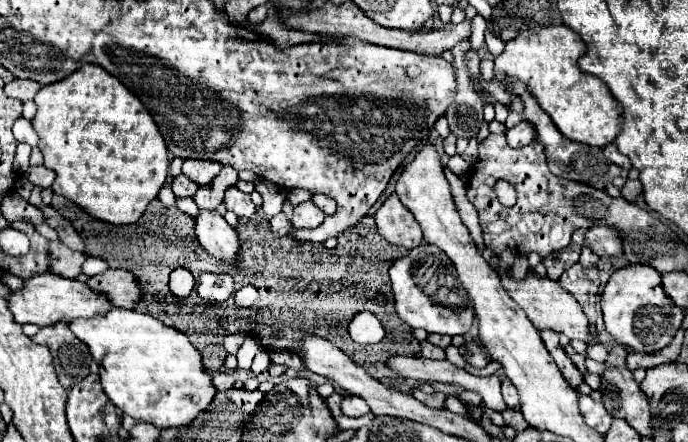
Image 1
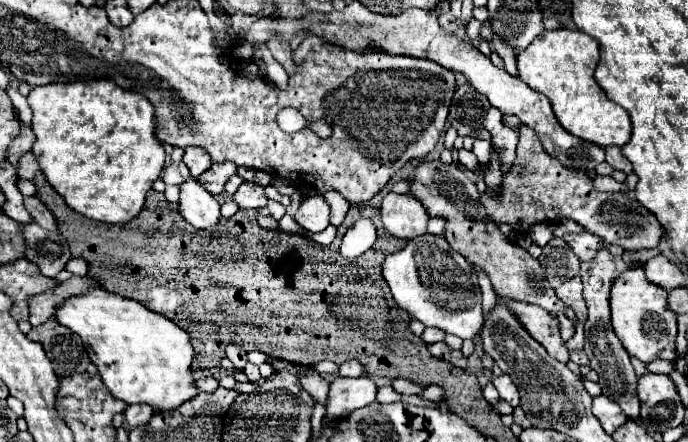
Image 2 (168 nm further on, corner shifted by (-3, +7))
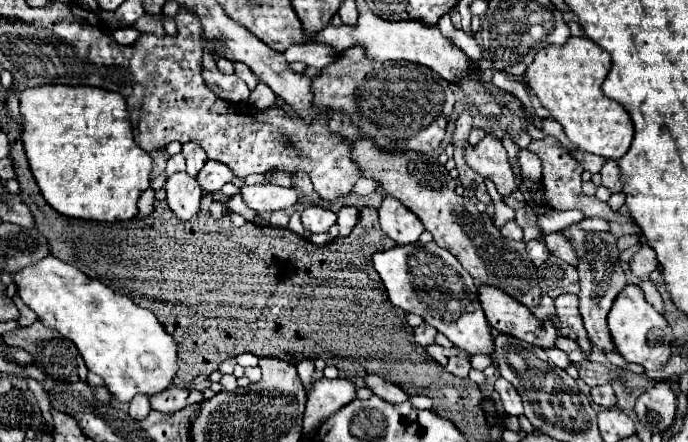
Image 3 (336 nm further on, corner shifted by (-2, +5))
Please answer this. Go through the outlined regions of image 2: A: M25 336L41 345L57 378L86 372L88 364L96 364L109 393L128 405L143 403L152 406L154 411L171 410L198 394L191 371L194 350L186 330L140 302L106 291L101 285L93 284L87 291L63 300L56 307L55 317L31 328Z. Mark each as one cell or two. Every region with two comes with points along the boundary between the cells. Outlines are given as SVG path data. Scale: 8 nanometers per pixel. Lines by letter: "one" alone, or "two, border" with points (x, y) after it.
A: two, border (55, 317), (60, 324), (71, 329), (79, 337), (91, 362)

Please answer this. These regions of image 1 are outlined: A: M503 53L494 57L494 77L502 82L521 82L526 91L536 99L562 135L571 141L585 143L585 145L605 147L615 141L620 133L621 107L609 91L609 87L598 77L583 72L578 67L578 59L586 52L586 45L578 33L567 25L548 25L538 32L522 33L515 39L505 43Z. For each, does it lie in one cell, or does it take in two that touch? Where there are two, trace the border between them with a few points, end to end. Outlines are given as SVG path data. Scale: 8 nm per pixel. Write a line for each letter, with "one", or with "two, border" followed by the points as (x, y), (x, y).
A: one

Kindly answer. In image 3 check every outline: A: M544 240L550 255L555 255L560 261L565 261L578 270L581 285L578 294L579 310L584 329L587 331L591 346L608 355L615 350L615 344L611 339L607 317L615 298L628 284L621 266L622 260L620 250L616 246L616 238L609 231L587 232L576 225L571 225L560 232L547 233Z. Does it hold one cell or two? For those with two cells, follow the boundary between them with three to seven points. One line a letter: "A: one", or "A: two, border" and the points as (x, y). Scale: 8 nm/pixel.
A: two, border (561, 232), (570, 240), (575, 250), (578, 258), (576, 267)

